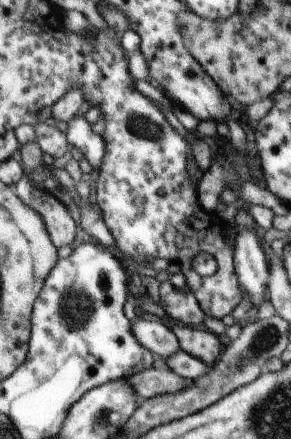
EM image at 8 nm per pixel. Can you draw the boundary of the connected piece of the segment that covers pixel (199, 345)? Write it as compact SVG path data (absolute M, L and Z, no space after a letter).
M169 321L169 327L179 343L179 348L193 358L212 366L222 352L222 344L214 333L192 326L176 326Z

